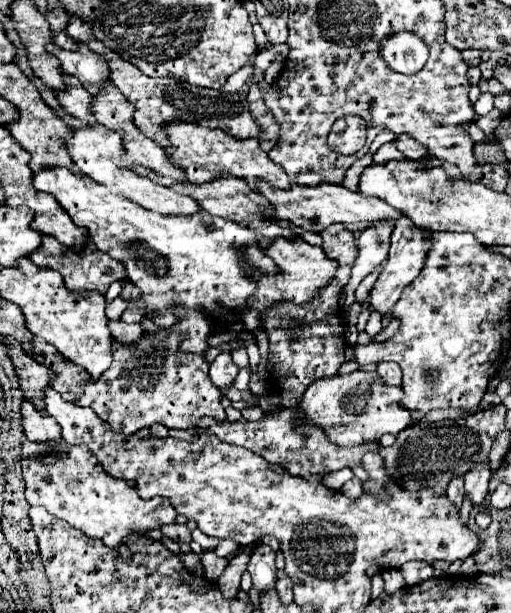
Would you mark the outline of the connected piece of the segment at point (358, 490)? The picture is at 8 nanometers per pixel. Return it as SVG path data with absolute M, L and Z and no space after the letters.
M352 478L352 480L348 480L348 482L342 486L340 492L346 494L348 498L358 498L358 496L362 494L362 482L360 482L358 478Z

